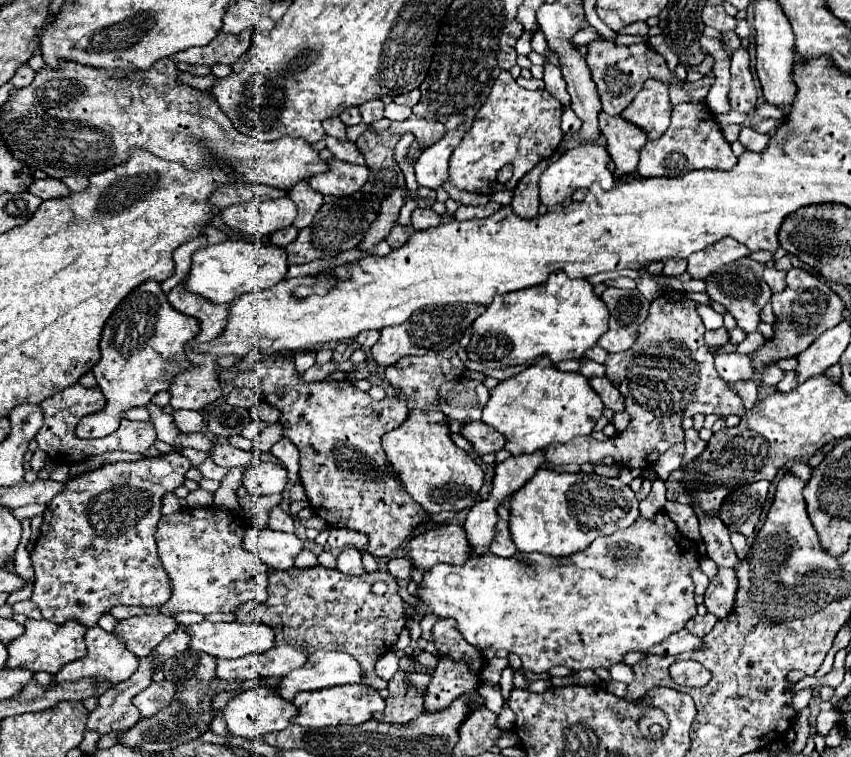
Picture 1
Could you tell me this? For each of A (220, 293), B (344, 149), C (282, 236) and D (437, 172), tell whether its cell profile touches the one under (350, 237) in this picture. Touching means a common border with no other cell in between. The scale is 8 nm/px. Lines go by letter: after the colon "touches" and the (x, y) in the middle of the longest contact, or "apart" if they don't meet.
A: touches (287, 255)
B: touches (360, 152)
C: touches (293, 240)
D: touches (436, 141)

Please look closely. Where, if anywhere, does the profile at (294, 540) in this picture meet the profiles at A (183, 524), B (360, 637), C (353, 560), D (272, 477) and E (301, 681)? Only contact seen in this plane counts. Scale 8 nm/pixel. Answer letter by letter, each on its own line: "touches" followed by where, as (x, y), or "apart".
A: touches (252, 552)
B: touches (281, 569)
C: apart
D: apart
E: apart

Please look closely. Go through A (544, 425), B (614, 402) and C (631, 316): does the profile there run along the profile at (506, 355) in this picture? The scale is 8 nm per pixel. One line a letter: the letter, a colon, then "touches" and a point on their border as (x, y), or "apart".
A: touches (548, 356)
B: apart
C: touches (608, 319)

